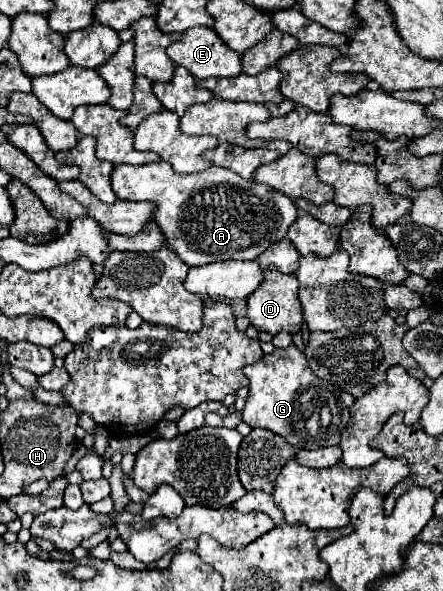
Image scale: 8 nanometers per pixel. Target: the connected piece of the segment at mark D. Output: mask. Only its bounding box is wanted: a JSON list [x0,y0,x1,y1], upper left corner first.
[247,269,303,335]

